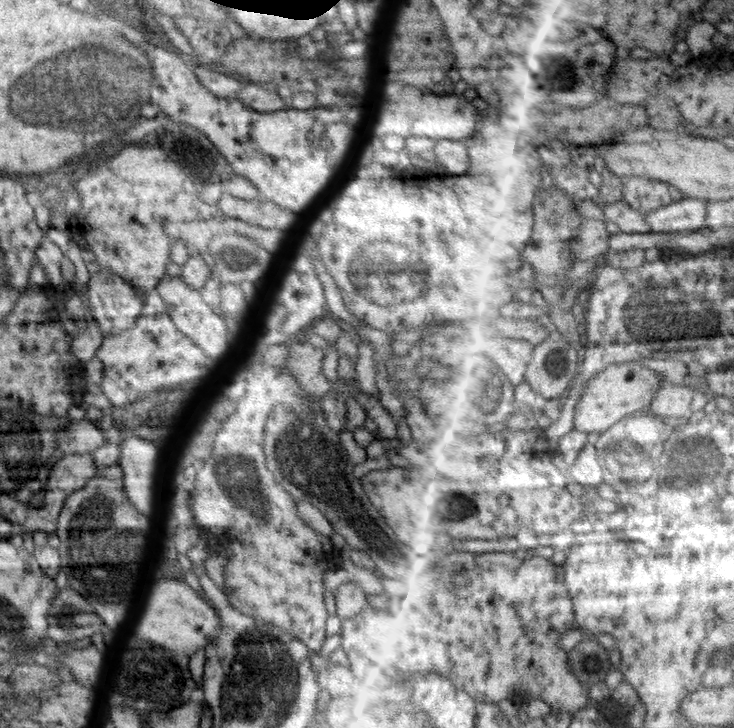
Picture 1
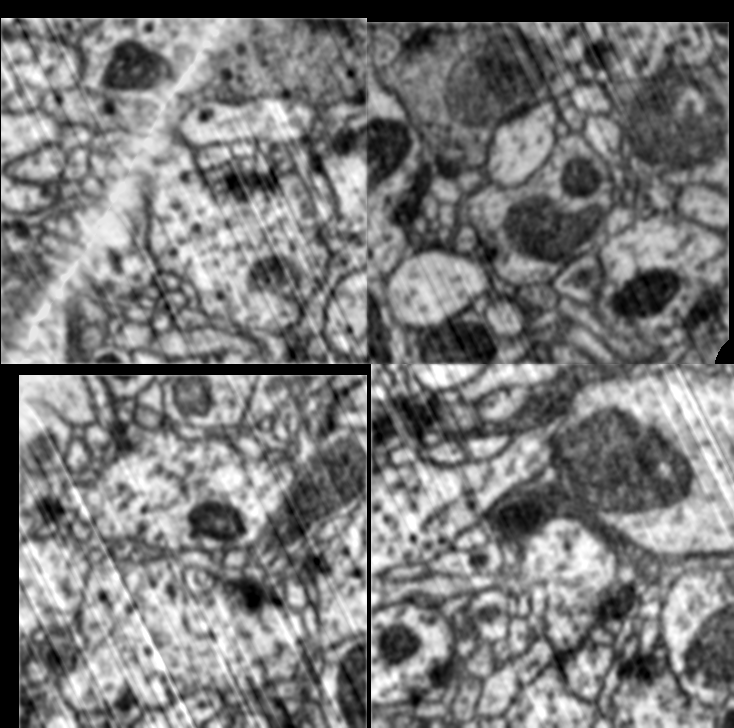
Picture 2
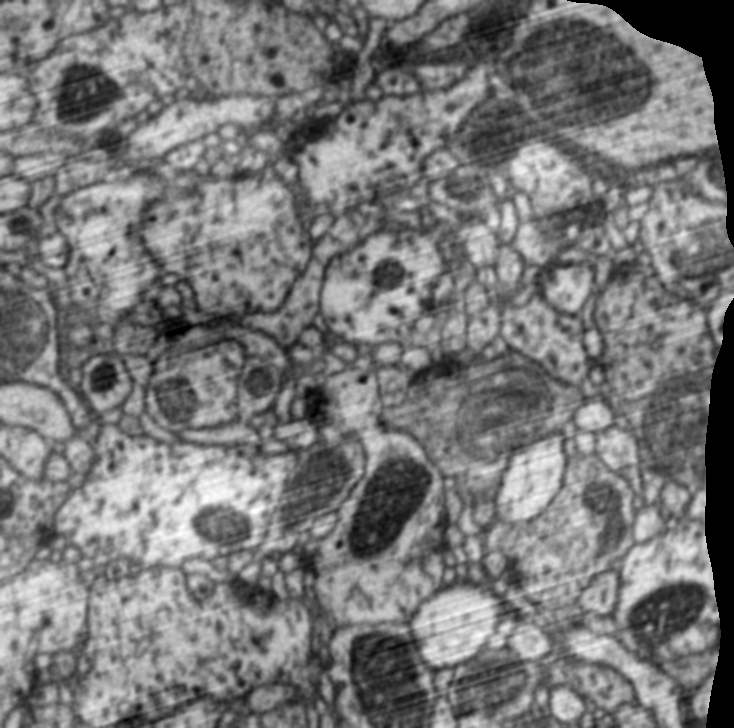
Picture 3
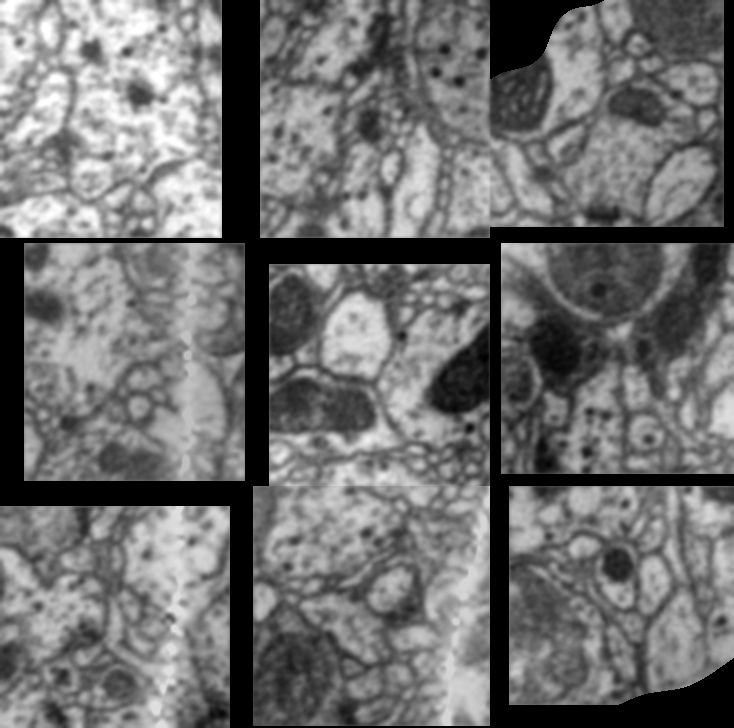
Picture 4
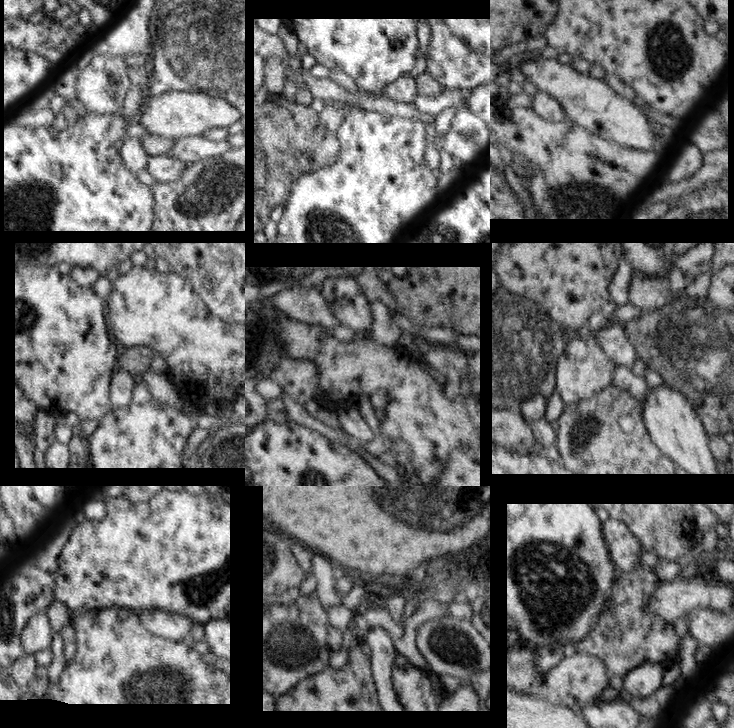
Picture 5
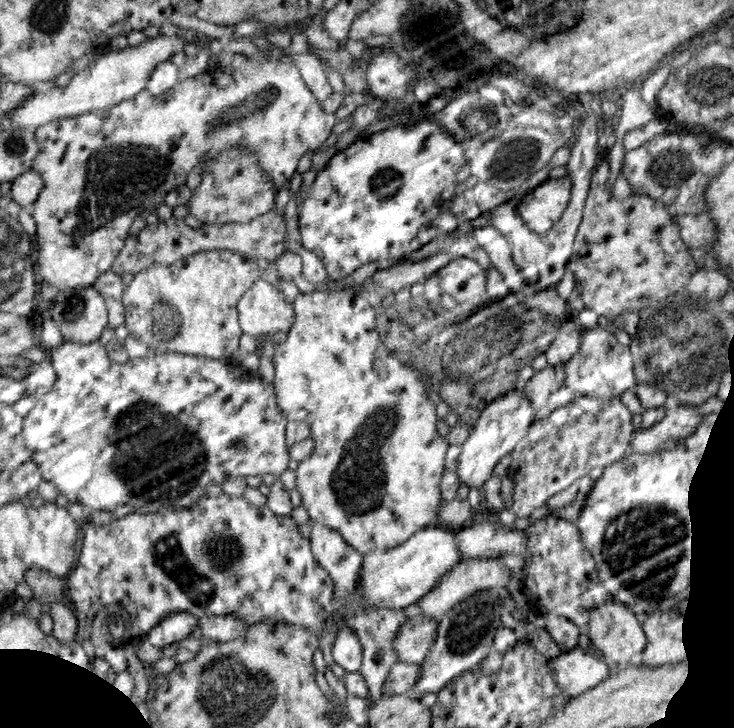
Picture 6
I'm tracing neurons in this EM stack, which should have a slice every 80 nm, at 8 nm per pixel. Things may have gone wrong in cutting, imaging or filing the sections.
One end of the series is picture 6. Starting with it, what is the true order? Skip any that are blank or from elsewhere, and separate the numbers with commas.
6, 5, 4, 3, 2, 1

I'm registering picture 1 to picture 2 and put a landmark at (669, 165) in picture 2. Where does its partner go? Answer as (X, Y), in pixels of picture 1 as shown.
(0, 491)

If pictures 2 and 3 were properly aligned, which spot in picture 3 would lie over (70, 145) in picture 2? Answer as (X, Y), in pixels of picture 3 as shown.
(38, 178)

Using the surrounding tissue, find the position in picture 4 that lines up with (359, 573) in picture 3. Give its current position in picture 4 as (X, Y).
(435, 401)

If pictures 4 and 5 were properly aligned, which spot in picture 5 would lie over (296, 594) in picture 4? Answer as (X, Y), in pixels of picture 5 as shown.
(614, 307)

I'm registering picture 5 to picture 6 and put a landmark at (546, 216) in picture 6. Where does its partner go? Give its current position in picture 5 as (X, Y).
(417, 701)

